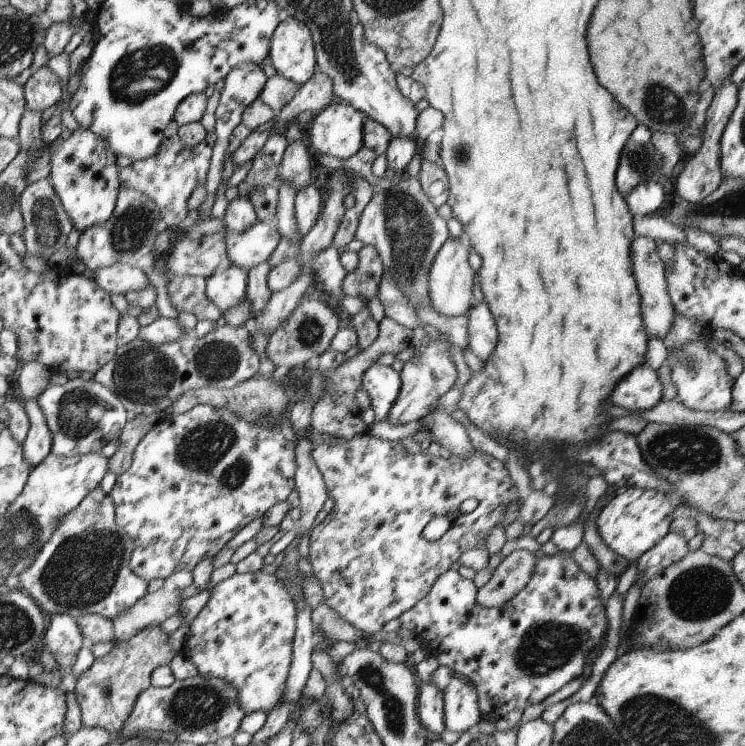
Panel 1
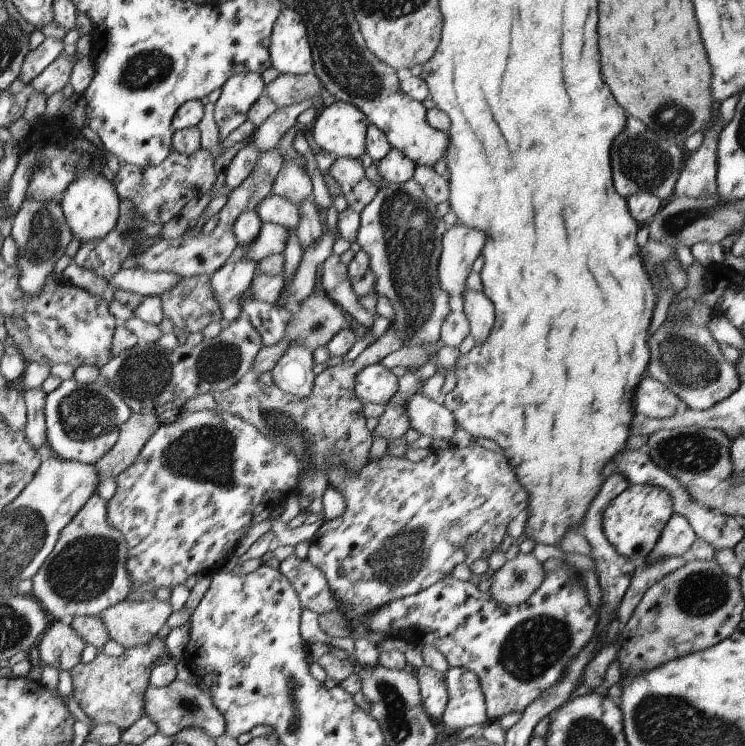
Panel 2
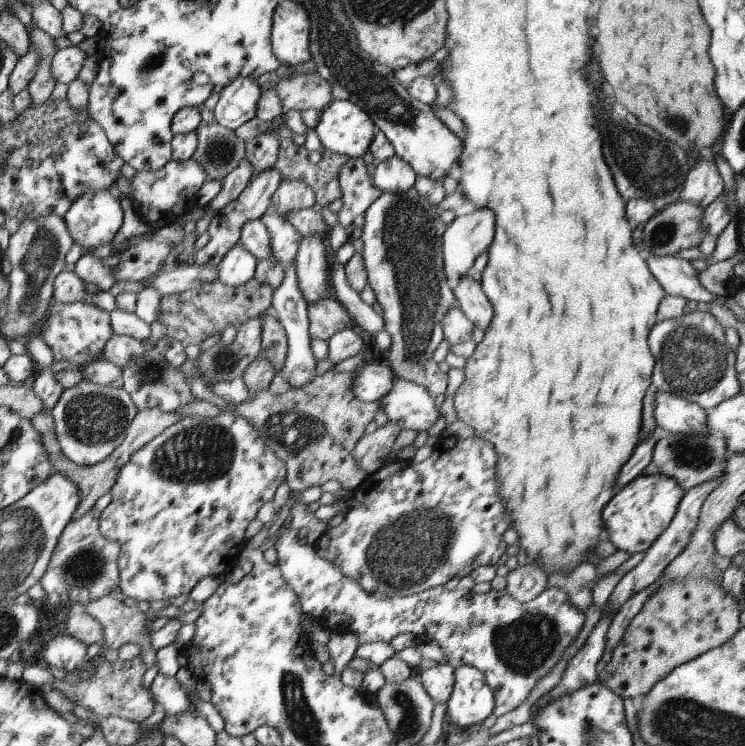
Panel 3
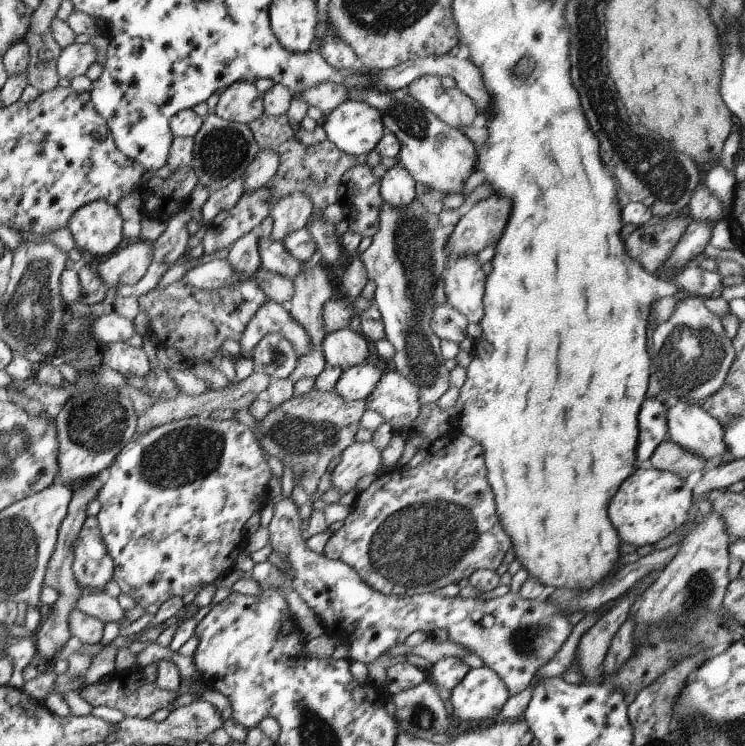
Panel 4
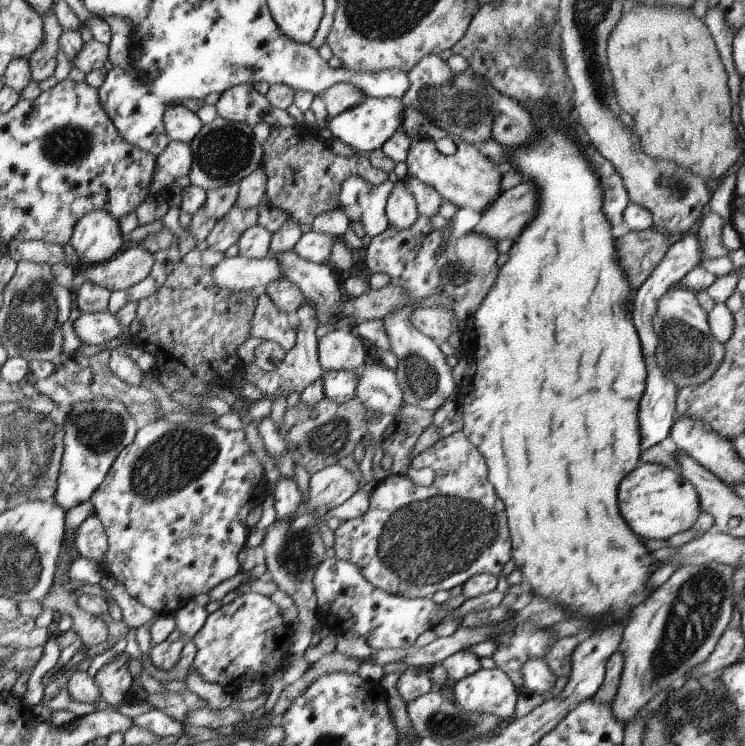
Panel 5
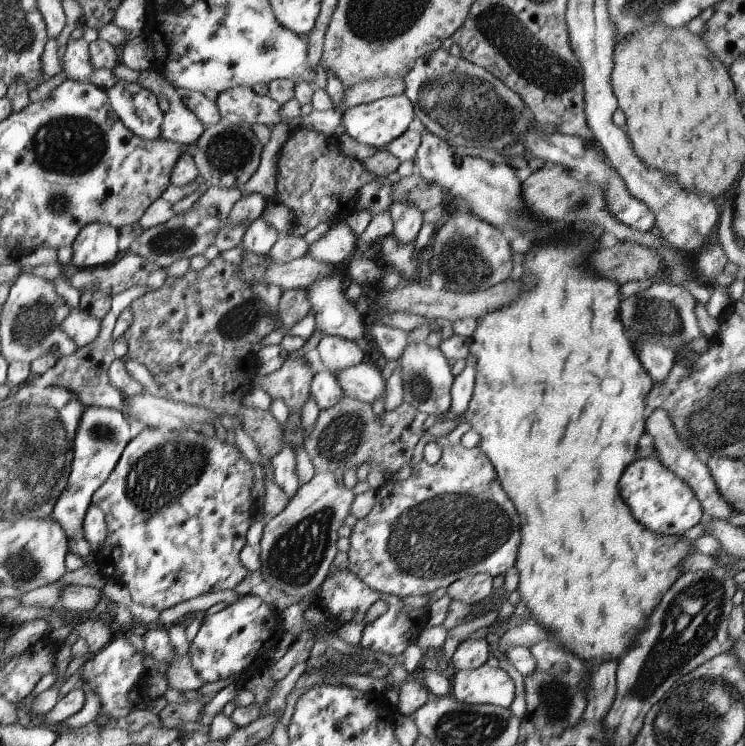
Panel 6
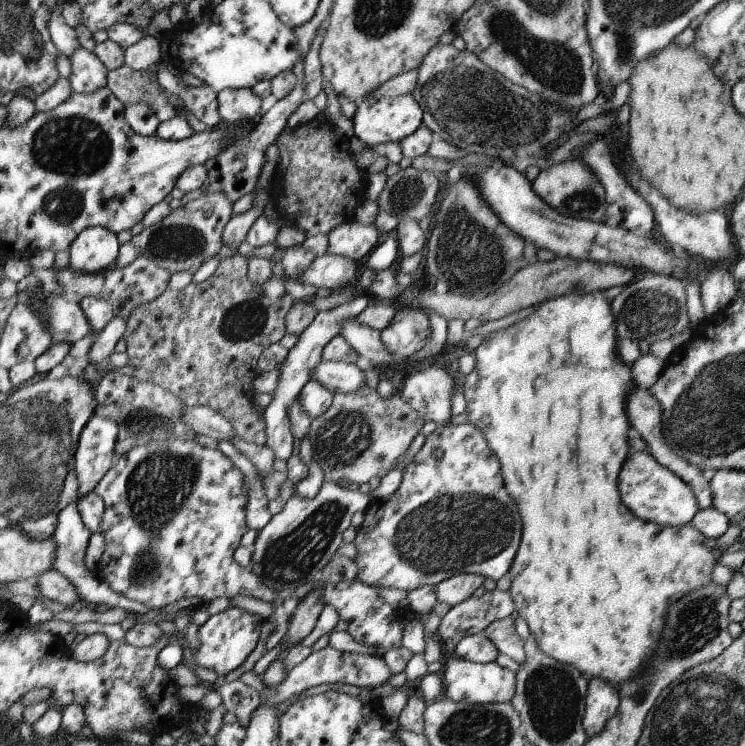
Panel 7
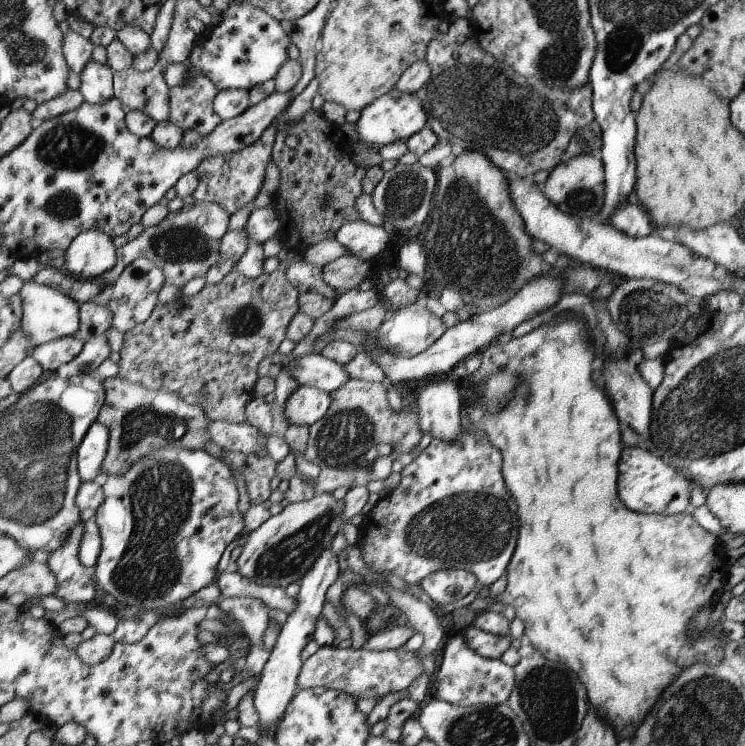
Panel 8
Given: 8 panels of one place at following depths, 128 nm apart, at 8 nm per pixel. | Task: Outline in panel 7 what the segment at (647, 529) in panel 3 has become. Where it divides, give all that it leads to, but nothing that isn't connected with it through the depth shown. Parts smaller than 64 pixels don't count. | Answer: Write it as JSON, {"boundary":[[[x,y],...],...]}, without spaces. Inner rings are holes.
{"boundary":[[[647,450],[637,451],[623,462],[617,478],[617,490],[625,508],[629,508],[639,520],[653,522],[657,526],[675,528],[687,524],[699,509],[689,485],[659,465]]]}

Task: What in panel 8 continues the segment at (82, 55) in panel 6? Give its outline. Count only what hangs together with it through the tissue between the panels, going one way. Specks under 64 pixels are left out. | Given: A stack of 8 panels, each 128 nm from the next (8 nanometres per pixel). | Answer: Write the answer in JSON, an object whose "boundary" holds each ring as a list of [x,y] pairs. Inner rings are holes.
{"boundary":[[[91,59],[78,76],[78,92],[83,96],[83,101],[89,104],[105,104],[113,98],[112,70],[107,65],[102,66]]]}

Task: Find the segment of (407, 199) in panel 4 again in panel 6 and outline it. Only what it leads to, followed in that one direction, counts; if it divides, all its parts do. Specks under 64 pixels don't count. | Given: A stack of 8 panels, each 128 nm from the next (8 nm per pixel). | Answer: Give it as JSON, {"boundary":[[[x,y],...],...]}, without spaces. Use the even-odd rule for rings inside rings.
{"boundary":[[[394,201],[387,212],[392,221],[391,235],[401,243],[413,242],[422,225],[422,213],[417,208]]]}

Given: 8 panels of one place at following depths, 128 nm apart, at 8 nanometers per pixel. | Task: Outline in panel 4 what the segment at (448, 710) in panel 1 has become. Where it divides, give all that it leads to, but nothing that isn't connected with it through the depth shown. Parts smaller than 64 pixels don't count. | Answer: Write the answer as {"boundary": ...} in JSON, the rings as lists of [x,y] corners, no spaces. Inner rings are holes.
{"boundary":[[[480,667],[469,669],[469,672],[463,676],[463,680],[450,690],[450,697],[447,701],[451,703],[450,709],[453,716],[459,718],[462,724],[467,724],[468,722],[475,722],[475,720],[496,718],[507,698],[509,698],[507,688],[499,680],[499,676],[490,668]]]}

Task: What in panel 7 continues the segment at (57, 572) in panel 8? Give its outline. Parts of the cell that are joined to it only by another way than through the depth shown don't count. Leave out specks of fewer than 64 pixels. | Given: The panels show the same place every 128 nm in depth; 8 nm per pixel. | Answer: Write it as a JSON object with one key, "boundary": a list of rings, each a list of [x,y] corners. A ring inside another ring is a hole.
{"boundary":[[[75,501],[67,504],[67,506],[57,514],[57,526],[55,526],[55,530],[50,536],[55,543],[55,558],[53,558],[53,562],[51,562],[51,568],[59,572],[59,574],[67,580],[69,586],[75,588],[75,594],[79,596],[80,605],[106,604],[112,608],[119,607],[131,613],[136,613],[141,616],[145,615],[149,608],[137,601],[133,602],[133,600],[128,600],[121,594],[112,592],[108,585],[103,583],[100,577],[95,574],[95,571],[87,570],[87,567],[84,565],[84,554],[89,536],[89,529],[81,522],[79,512],[77,512],[77,508],[75,508]]]}

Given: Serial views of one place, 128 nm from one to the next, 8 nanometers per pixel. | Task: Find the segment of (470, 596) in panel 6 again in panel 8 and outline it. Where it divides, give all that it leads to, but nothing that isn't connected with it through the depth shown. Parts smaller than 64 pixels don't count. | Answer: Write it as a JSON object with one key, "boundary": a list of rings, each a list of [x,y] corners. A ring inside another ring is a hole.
{"boundary":[[[463,569],[437,570],[427,574],[421,582],[421,590],[437,605],[445,605],[461,600],[475,588],[477,579],[474,574]]]}

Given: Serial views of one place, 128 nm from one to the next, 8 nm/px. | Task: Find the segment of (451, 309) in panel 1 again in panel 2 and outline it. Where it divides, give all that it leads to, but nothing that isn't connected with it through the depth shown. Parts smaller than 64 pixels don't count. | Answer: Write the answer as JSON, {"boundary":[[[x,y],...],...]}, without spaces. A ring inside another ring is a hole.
{"boundary":[[[457,222],[443,234],[440,256],[436,267],[438,288],[450,296],[465,292],[471,265],[483,246],[483,234]]]}

